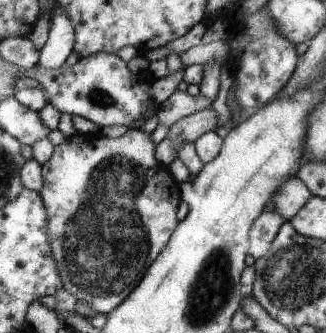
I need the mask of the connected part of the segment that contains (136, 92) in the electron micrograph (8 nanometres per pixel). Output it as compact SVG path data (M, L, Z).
M101 52L100 54L90 55L87 58L81 57L76 64L67 69L46 68L39 63L29 70L20 69L20 78L24 77L33 78L41 83L51 95L52 102L63 113L81 115L81 117L96 123L100 129L111 127L111 125L125 125L125 127L133 128L134 123L138 119L145 118L147 121L159 109L154 107L152 100L148 96L153 79L149 78L147 74L133 74L133 67L129 67L129 63L125 63L125 59L121 59L117 54Z

